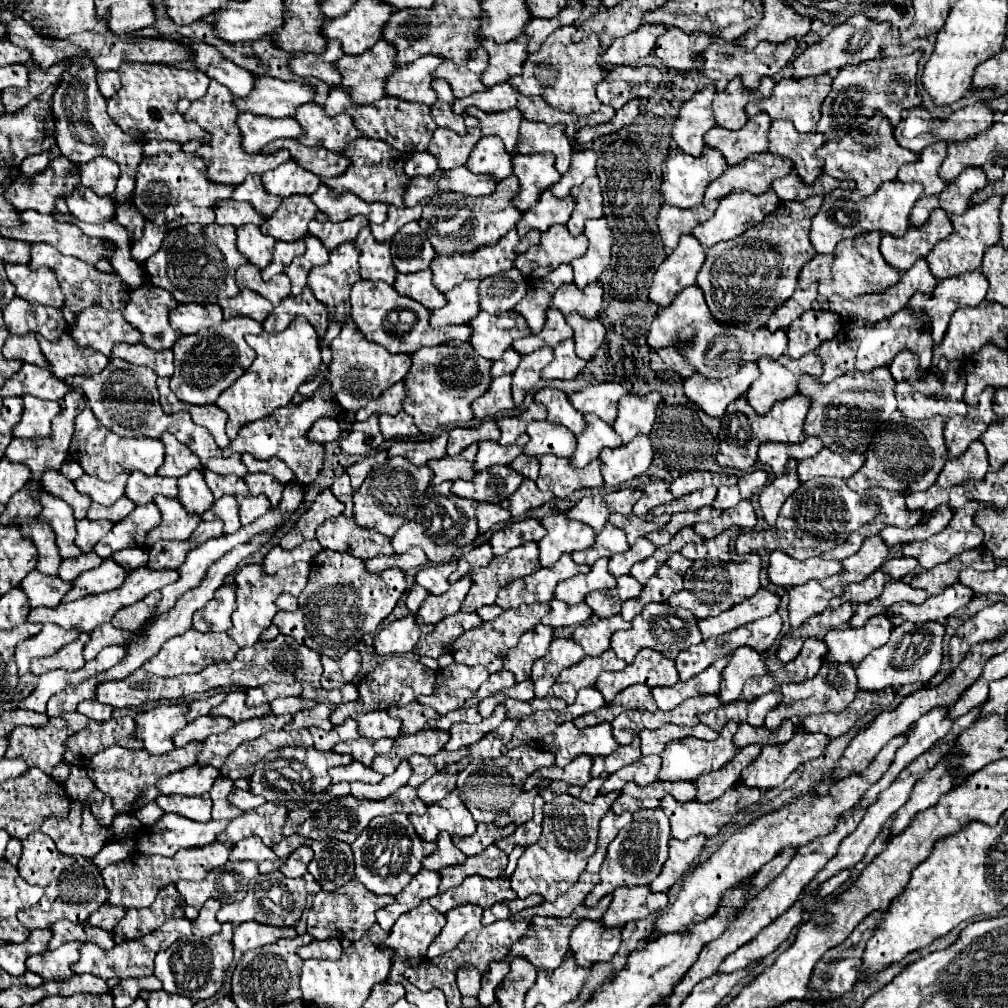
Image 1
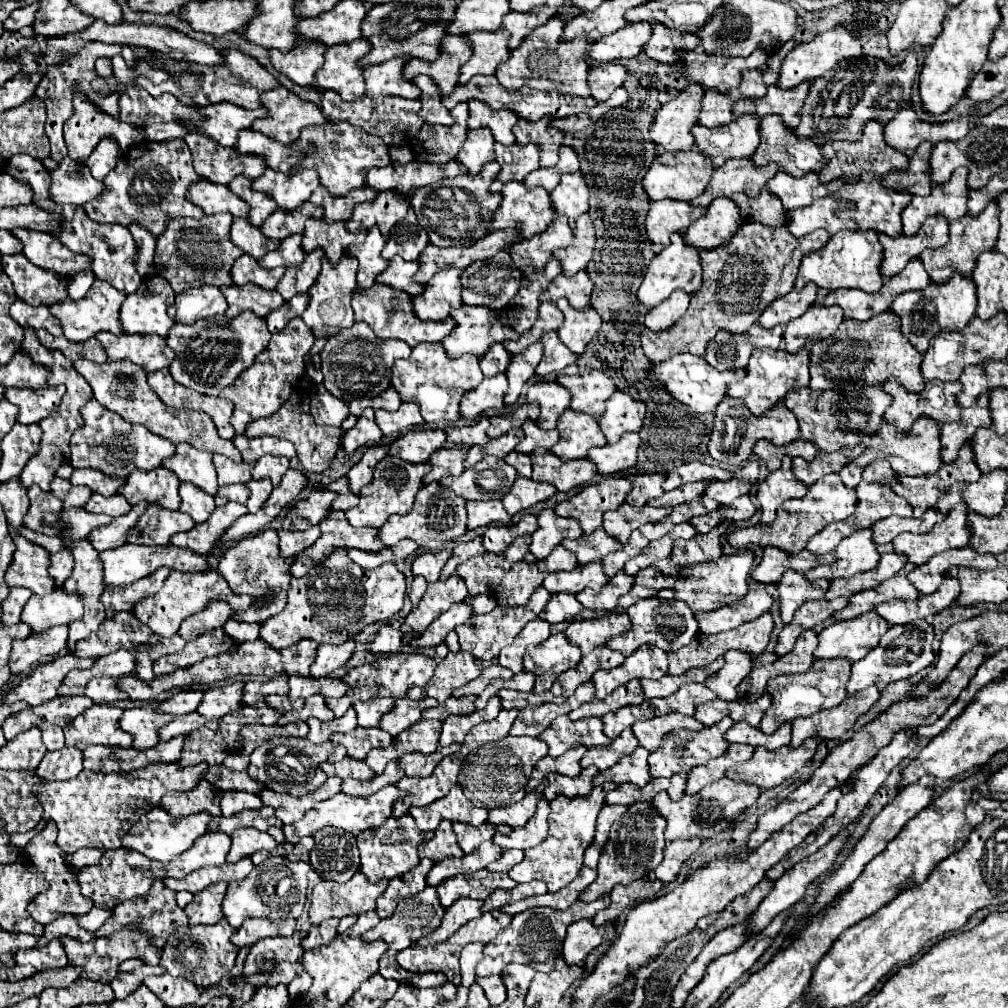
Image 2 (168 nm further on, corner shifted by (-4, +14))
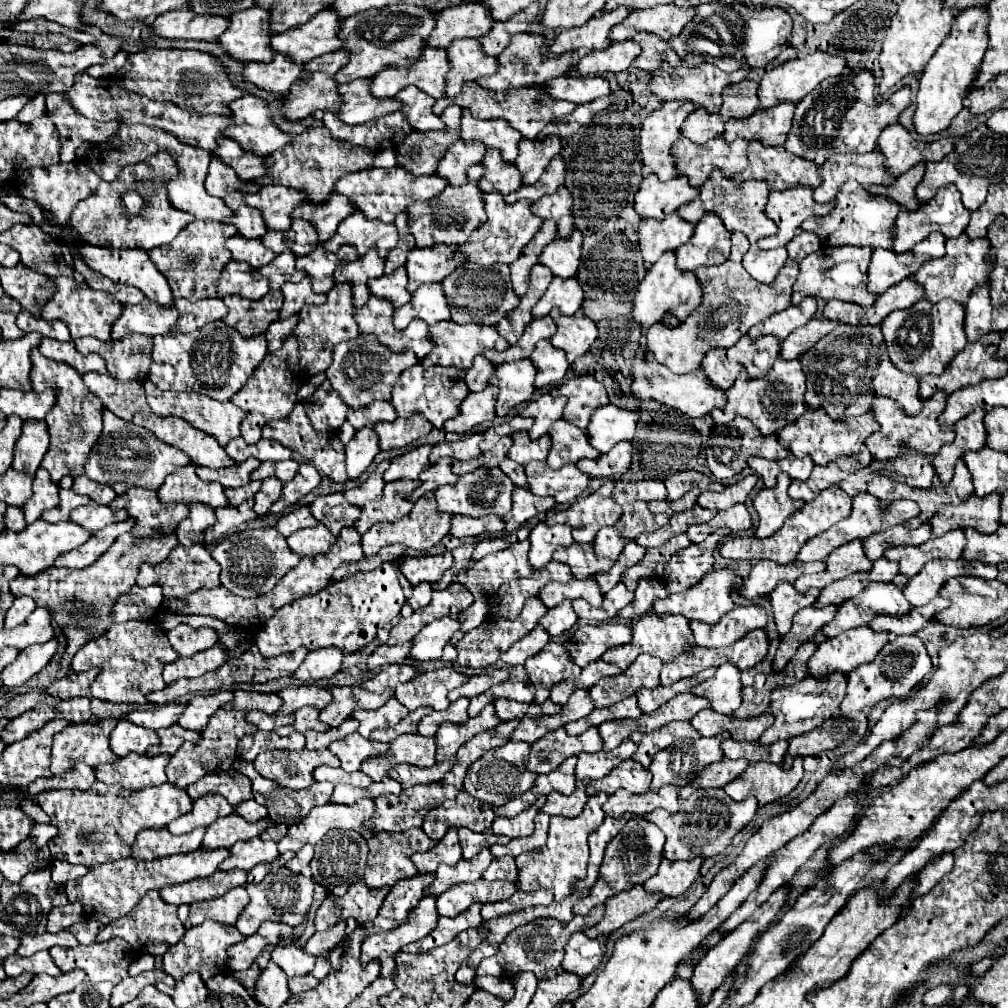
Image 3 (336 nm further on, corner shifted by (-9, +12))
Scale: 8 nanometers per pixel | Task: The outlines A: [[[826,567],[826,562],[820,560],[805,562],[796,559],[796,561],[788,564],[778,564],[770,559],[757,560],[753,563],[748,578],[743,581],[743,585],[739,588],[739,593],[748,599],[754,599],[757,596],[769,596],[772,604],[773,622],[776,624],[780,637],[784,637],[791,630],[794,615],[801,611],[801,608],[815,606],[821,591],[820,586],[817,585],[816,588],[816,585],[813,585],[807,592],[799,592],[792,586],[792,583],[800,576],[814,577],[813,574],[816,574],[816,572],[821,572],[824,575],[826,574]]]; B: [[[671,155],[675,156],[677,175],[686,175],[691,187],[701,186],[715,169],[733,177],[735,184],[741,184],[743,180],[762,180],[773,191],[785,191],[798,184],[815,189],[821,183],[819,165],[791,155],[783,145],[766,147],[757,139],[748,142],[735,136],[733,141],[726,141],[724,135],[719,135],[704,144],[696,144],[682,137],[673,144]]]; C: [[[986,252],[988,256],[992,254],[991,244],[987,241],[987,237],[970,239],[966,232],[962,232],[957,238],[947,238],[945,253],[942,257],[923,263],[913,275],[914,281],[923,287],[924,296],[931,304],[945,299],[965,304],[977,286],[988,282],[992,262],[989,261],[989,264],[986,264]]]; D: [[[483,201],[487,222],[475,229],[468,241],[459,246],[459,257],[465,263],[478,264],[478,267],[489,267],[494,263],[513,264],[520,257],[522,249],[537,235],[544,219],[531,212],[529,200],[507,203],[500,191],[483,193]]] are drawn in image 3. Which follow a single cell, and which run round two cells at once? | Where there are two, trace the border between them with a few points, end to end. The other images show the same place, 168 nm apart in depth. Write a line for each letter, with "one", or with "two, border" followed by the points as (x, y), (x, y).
A: two, border (791, 583), (782, 580), (769, 595)
B: two, border (748, 142), (746, 146), (748, 158), (746, 167), (733, 177)
C: one
D: one

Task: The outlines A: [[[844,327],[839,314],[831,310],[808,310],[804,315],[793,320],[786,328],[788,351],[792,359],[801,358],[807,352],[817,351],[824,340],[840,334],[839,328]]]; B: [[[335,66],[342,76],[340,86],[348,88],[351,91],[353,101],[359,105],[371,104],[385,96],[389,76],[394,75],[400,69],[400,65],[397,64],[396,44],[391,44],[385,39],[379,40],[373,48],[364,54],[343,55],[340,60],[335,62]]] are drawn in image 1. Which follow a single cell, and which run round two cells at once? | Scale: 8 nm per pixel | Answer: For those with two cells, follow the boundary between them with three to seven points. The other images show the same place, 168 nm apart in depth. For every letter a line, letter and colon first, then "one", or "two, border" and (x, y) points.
A: one
B: one

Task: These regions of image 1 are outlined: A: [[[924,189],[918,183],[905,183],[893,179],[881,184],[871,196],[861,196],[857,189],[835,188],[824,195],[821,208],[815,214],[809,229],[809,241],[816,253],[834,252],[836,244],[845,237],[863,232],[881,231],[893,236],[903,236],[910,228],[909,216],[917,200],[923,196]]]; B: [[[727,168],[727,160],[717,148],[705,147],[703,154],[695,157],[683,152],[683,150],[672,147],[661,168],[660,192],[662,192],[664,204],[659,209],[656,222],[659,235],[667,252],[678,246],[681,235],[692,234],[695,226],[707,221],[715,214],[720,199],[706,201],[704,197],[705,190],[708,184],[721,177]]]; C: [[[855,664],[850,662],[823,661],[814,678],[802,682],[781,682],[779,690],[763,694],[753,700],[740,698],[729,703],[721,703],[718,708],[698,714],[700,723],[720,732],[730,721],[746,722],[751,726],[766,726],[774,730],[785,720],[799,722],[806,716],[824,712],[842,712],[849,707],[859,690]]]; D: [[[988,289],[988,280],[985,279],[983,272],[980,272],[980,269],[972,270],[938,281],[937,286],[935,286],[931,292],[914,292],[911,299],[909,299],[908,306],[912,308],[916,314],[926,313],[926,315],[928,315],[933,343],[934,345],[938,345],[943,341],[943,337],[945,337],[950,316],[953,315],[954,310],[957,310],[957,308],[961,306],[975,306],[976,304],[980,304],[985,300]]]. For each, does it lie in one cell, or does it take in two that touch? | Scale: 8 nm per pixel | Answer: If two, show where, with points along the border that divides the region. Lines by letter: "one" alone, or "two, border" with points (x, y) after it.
A: one
B: two, border (705, 201), (687, 208), (664, 203)
C: two, border (779, 689), (780, 701), (765, 716), (764, 724)
D: one

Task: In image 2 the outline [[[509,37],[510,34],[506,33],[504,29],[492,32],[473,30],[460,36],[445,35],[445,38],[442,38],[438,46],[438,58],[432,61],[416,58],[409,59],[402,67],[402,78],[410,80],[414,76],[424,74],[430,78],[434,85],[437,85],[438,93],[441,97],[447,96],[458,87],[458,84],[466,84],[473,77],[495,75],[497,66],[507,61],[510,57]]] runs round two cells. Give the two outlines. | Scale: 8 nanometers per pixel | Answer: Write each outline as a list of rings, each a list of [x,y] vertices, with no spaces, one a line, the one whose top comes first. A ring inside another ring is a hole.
[[[499,29],[492,32],[473,30],[465,34],[470,46],[470,58],[466,59],[458,74],[458,84],[463,85],[478,75],[493,76],[497,66],[510,57],[508,48],[510,34]]]
[[[445,35],[438,49],[438,58],[432,61],[409,59],[402,67],[402,78],[410,80],[424,74],[437,85],[438,93],[443,97],[458,87],[459,71],[470,58],[471,51],[470,46],[466,45],[465,35]]]

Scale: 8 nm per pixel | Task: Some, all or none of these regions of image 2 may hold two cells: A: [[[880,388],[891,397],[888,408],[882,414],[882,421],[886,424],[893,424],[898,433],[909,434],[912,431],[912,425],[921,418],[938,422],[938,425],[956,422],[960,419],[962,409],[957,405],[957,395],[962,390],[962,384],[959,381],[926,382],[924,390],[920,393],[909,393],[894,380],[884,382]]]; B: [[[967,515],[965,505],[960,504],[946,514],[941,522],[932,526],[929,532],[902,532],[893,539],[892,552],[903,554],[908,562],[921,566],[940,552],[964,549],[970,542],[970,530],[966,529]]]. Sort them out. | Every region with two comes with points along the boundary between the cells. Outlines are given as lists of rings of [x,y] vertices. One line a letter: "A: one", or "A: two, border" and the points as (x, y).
A: one
B: one

